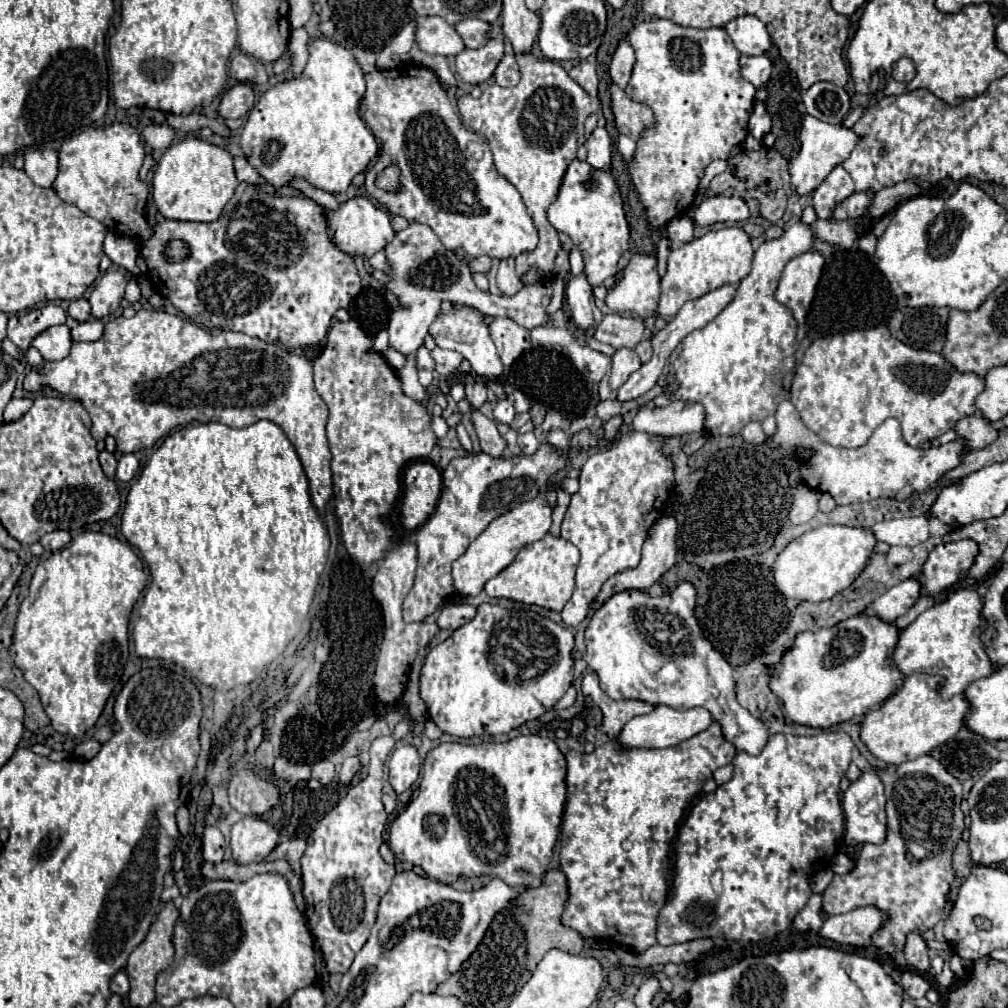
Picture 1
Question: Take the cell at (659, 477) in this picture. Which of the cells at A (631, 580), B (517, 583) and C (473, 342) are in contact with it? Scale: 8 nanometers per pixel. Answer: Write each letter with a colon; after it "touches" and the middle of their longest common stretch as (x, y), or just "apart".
A: touches (626, 568)
B: touches (576, 568)
C: apart

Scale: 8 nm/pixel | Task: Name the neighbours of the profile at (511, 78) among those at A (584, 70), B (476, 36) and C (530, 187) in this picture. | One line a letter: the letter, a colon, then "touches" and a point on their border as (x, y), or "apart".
A: apart
B: apart
C: touches (520, 75)

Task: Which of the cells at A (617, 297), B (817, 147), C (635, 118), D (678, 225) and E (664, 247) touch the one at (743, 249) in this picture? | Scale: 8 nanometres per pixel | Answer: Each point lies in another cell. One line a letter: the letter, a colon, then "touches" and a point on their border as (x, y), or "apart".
A: touches (659, 296)
B: apart
C: apart
D: touches (686, 242)
E: touches (666, 262)

